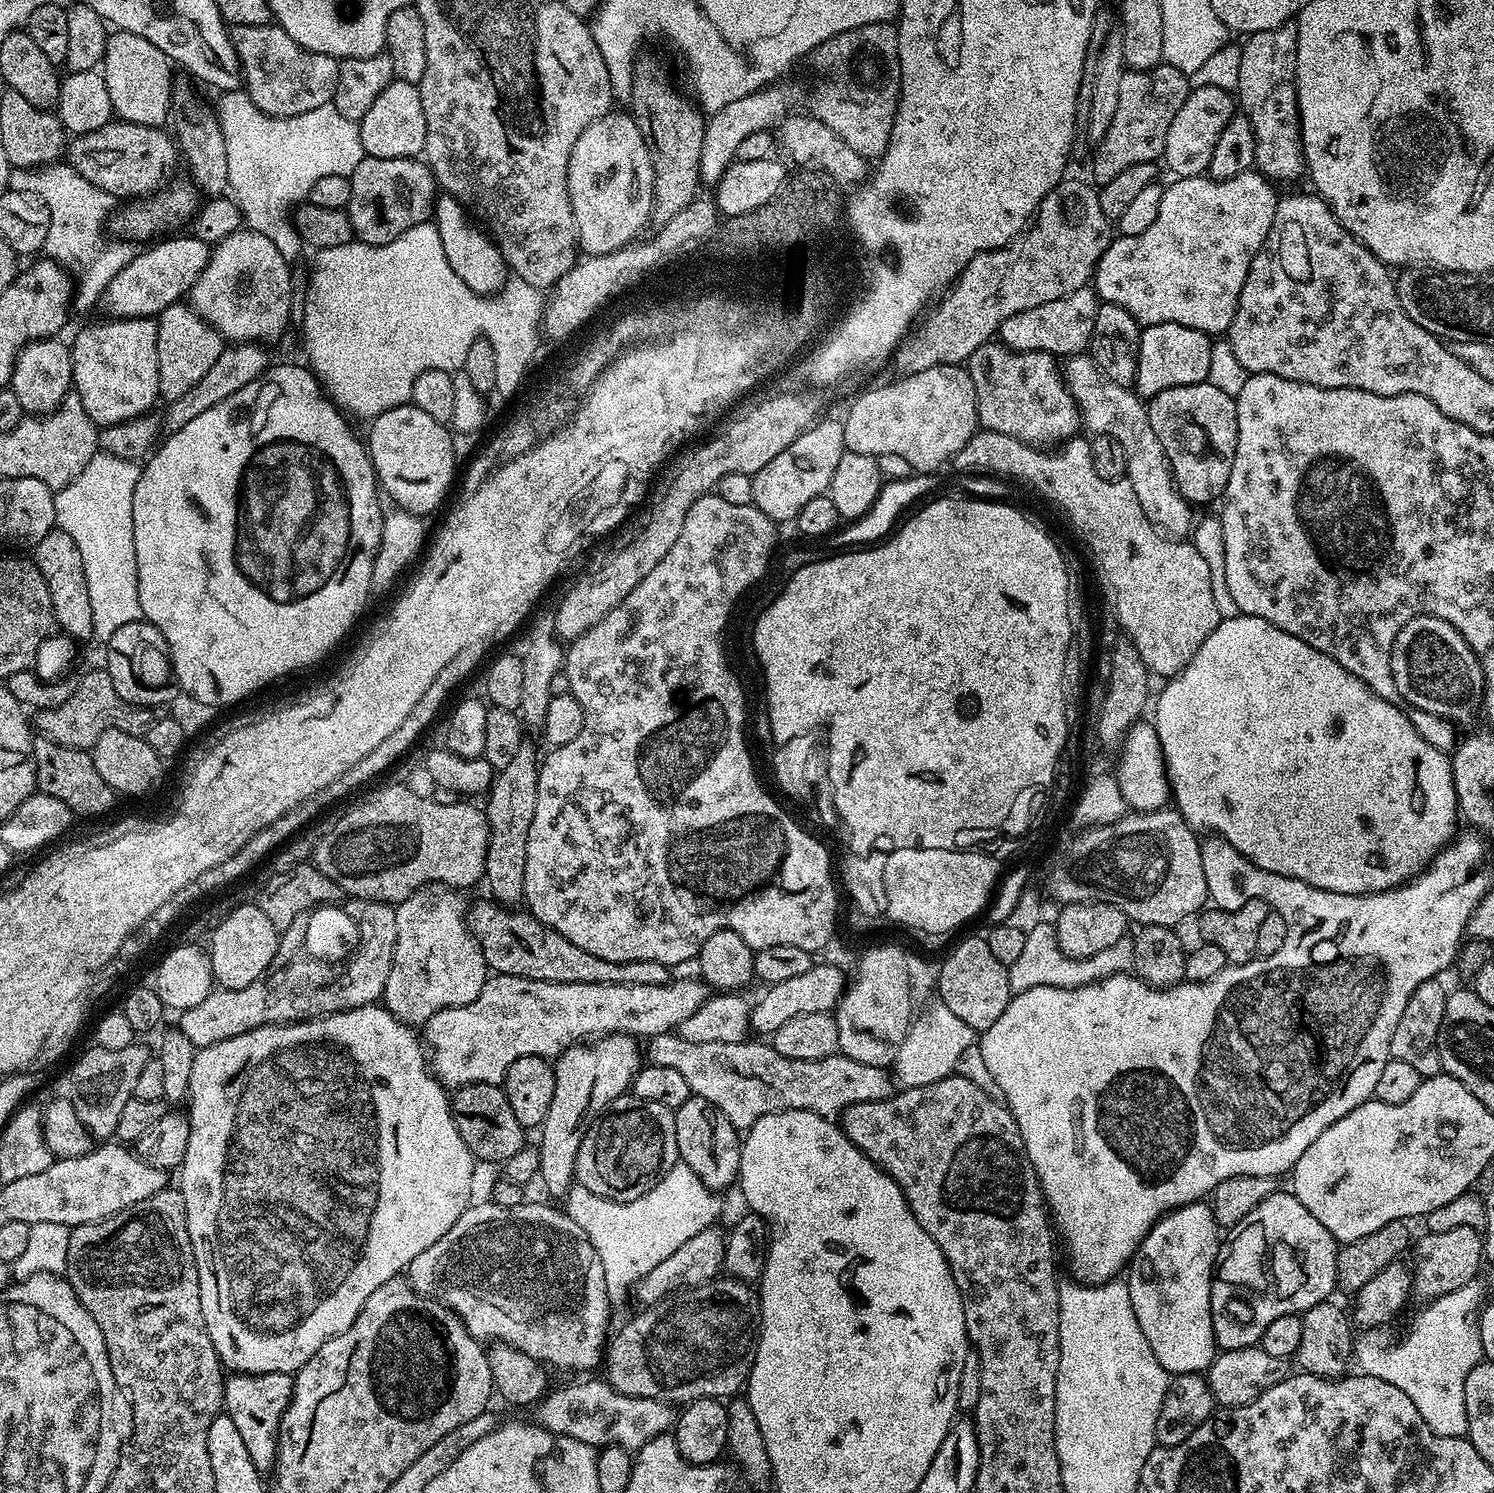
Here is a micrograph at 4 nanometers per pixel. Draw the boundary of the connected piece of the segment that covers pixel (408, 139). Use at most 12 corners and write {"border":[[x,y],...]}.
{"border":[[393,78],[358,122],[365,156],[416,158],[417,85]]}

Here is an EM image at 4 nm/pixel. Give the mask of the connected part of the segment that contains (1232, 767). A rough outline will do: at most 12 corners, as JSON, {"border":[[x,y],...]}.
{"border":[[1243,614],[1155,697],[1175,811],[1365,896],[1457,835],[1452,761]]}

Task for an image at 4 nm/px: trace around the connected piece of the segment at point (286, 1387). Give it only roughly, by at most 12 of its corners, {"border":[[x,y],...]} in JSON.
{"border":[[287,1372],[224,1381],[223,1411],[261,1474],[276,1463]]}

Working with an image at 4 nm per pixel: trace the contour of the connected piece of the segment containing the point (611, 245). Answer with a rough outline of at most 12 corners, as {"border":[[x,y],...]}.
{"border":[[635,116],[590,122],[570,154],[576,239],[629,247],[652,218]]}

